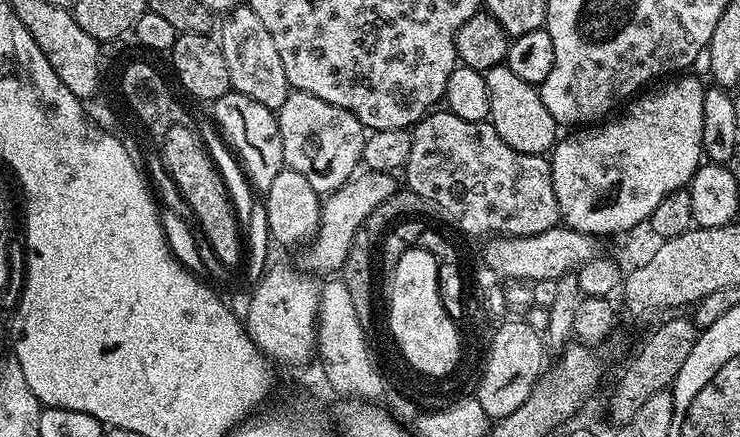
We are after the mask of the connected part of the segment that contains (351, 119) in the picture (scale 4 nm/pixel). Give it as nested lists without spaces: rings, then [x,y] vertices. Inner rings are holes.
[[[292,90],[278,109],[278,119],[285,165],[298,170],[298,174],[302,174],[302,178],[306,178],[306,182],[310,182],[310,186],[314,186],[316,192],[321,194],[335,192],[352,179],[364,155],[366,141],[366,129],[353,112],[342,110],[309,92]]]

